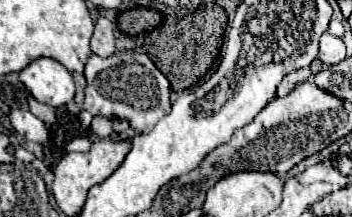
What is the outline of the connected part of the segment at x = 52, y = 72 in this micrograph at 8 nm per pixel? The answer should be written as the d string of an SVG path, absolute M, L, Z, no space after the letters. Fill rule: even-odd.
M36 59L20 71L20 81L36 101L62 107L74 99L72 73L54 59Z

